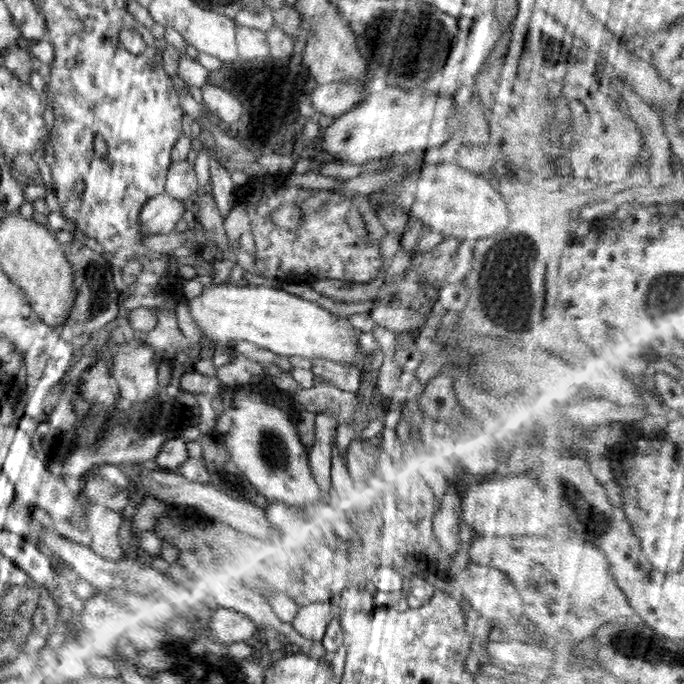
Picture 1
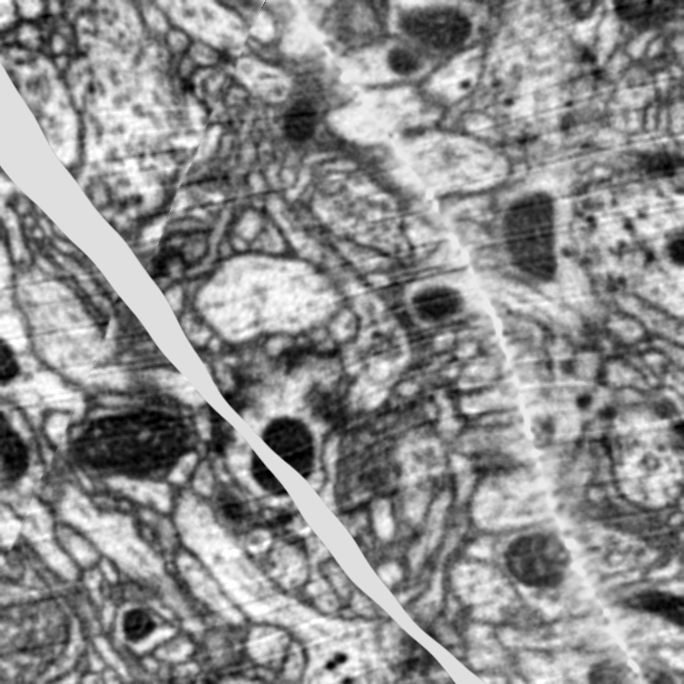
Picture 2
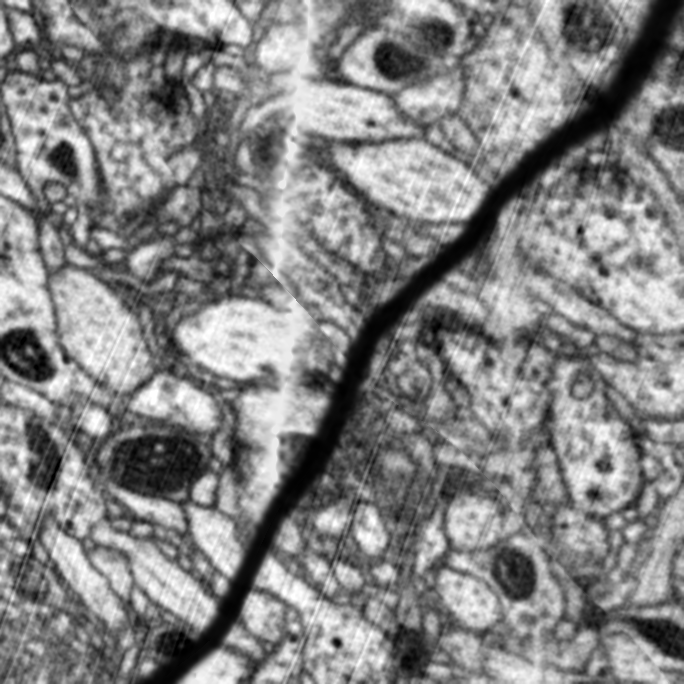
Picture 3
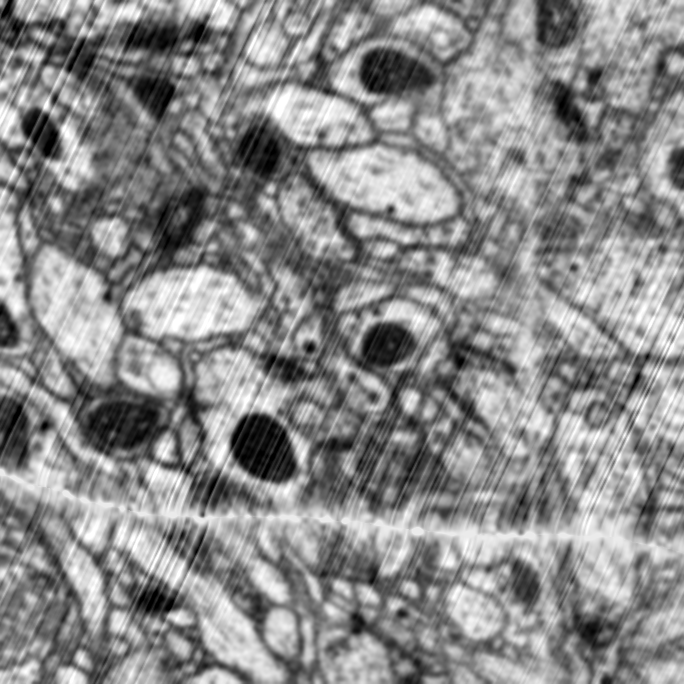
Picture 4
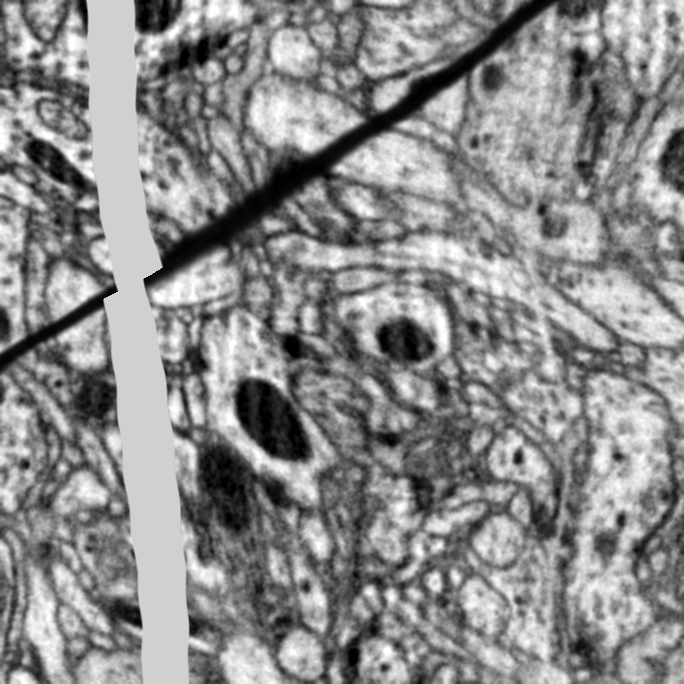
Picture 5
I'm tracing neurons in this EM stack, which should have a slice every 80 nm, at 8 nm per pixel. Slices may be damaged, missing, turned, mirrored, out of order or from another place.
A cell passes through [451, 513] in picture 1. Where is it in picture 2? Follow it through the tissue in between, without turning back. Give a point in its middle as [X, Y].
[365, 683]

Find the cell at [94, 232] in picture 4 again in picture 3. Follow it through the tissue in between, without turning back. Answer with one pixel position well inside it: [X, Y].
[142, 262]

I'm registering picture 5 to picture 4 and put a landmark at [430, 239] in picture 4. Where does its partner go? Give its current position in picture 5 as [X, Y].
[443, 226]

